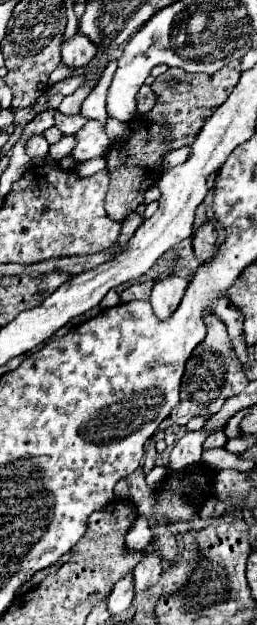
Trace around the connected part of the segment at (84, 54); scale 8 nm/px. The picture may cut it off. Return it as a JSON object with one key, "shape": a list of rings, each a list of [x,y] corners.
{"shape":[[[75,34],[71,40],[63,42],[63,48],[61,48],[63,64],[67,64],[71,68],[85,68],[95,54],[97,54],[97,46],[93,46],[81,34]]]}

